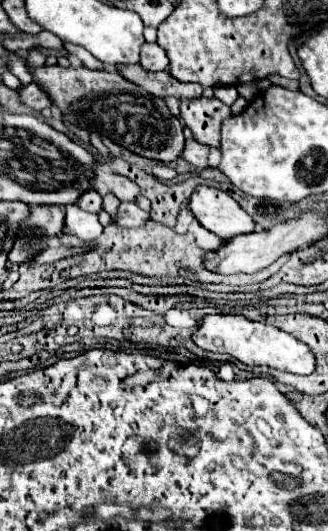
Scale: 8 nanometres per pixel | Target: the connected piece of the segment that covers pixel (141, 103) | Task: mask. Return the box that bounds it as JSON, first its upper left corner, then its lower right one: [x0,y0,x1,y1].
[31,65,185,163]

